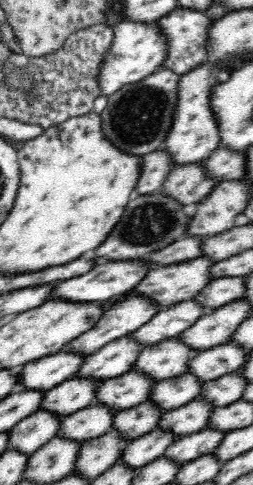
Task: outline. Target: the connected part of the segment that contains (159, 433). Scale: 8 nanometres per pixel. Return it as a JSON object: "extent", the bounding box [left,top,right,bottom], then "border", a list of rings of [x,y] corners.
{"extent":[120,426,180,469],"border":[[[158,426],[150,432],[132,439],[126,444],[120,462],[128,466],[128,469],[142,468],[145,464],[164,456],[166,450],[177,441],[180,436],[174,432],[164,430]]]}

